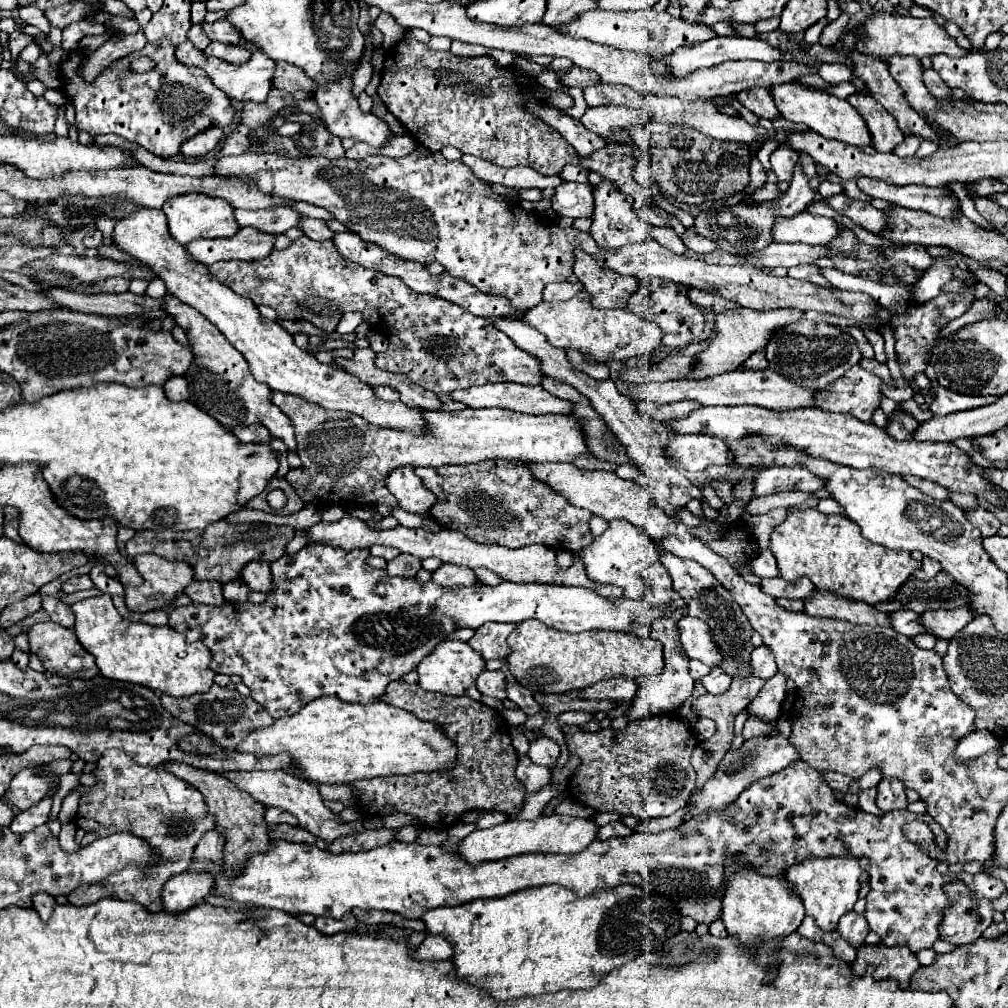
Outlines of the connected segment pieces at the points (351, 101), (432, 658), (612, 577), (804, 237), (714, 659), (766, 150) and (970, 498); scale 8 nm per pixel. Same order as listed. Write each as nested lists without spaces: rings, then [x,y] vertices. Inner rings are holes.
[[[344,75],[340,81],[332,81],[332,83],[326,83],[326,85],[318,85],[314,89],[314,99],[320,107],[320,115],[322,115],[322,121],[326,125],[326,129],[336,135],[336,137],[352,137],[354,141],[366,141],[374,147],[380,147],[386,143],[388,135],[390,135],[390,129],[388,125],[376,117],[374,113],[364,113],[352,93],[352,75]]]
[[[446,639],[434,647],[434,651],[424,657],[424,661],[416,667],[418,685],[426,691],[438,691],[444,695],[466,695],[474,701],[482,699],[482,693],[476,689],[476,677],[484,671],[484,659],[464,641]]]
[[[618,521],[620,525],[610,525],[600,537],[596,537],[588,547],[582,549],[580,557],[586,565],[586,575],[592,581],[598,583],[612,583],[624,589],[624,597],[628,599],[642,599],[644,597],[644,579],[640,571],[652,563],[652,559],[660,559],[658,547],[648,535],[644,535],[638,527],[626,525],[624,521]]]
[[[802,211],[792,219],[774,219],[772,239],[776,243],[804,243],[804,245],[822,245],[838,235],[838,225],[822,215],[812,215]]]
[[[686,615],[678,621],[678,629],[680,641],[690,659],[698,659],[710,667],[716,667],[722,661],[718,647],[710,639],[710,627],[702,619]]]
[[[772,137],[769,139],[756,153],[756,157],[758,157],[758,161],[766,167],[766,169],[770,169],[770,163],[768,163],[768,157],[772,154],[774,150],[778,148],[778,141]]]
[[[948,491],[948,499],[956,503],[956,507],[960,507],[964,513],[974,511],[978,507],[978,499],[974,495],[956,495],[954,491]]]

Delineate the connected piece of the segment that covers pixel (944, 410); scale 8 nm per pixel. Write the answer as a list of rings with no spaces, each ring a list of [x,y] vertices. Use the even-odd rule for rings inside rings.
[[[932,383],[936,389],[936,399],[930,405],[930,411],[934,415],[948,415],[952,411],[966,411],[966,409],[976,409],[982,405],[990,405],[996,401],[996,397],[974,397],[974,395],[958,395],[950,393],[948,389],[940,387],[938,383]]]

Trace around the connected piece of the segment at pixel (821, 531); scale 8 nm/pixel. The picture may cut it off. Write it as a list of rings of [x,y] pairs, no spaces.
[[[816,507],[790,509],[786,515],[786,521],[780,523],[770,533],[770,551],[778,559],[780,575],[786,581],[796,581],[802,575],[806,575],[822,591],[836,591],[842,597],[850,597],[870,605],[894,599],[898,587],[912,575],[912,571],[920,567],[920,561],[916,561],[908,551],[892,551],[892,549],[888,551],[886,547],[868,543],[868,539],[860,535],[860,527],[856,527],[856,523],[852,523],[848,517],[826,515],[826,513],[820,513]]]

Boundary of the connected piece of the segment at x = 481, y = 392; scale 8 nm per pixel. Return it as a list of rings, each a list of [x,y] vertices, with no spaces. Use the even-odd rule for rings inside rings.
[[[488,383],[482,387],[456,389],[450,393],[454,401],[466,407],[500,407],[528,415],[546,415],[572,411],[572,403],[558,399],[544,391],[540,385],[520,385],[520,383]]]

